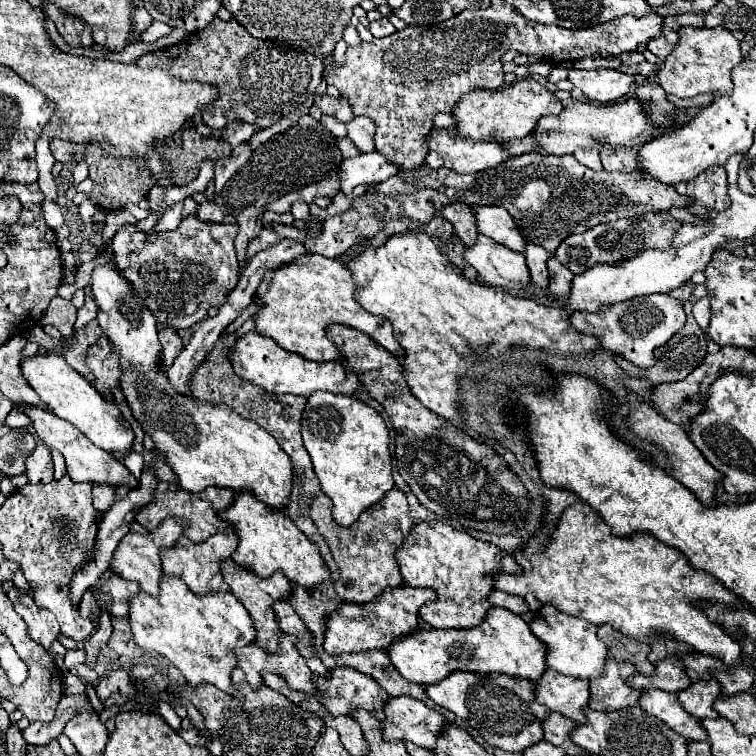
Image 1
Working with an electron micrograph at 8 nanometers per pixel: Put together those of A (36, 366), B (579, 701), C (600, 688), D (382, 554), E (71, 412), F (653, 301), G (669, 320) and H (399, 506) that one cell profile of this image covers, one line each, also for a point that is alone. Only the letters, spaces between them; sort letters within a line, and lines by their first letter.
A E
B
C
D H
F G

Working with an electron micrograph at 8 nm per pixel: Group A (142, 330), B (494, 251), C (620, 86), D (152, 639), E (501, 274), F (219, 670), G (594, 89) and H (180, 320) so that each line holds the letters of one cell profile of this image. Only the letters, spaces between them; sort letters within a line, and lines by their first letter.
A
B E
C G
D F
H

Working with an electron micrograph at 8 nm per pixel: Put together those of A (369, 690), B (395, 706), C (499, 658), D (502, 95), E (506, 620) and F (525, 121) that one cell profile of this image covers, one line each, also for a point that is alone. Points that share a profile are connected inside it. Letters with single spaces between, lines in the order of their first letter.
A
B
C E
D F

